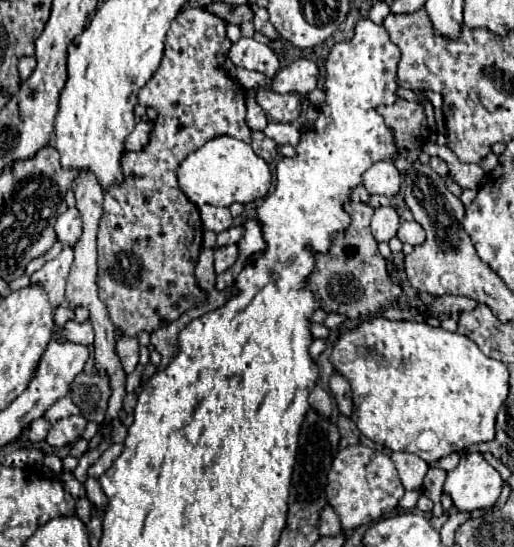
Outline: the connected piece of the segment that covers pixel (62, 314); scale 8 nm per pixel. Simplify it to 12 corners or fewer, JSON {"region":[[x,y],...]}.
{"region":[[67,307],[53,311],[55,329],[61,329],[65,321],[73,319],[73,311]]}

